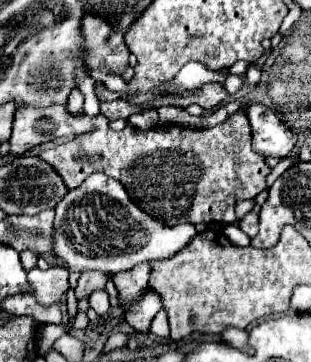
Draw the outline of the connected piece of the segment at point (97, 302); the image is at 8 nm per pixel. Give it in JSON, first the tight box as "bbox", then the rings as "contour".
{"bbox":[89,291,109,317],"contour":[[[97,291],[89,297],[89,303],[93,307],[93,311],[99,315],[99,317],[107,317],[107,311],[109,311],[109,297],[105,291]]]}

